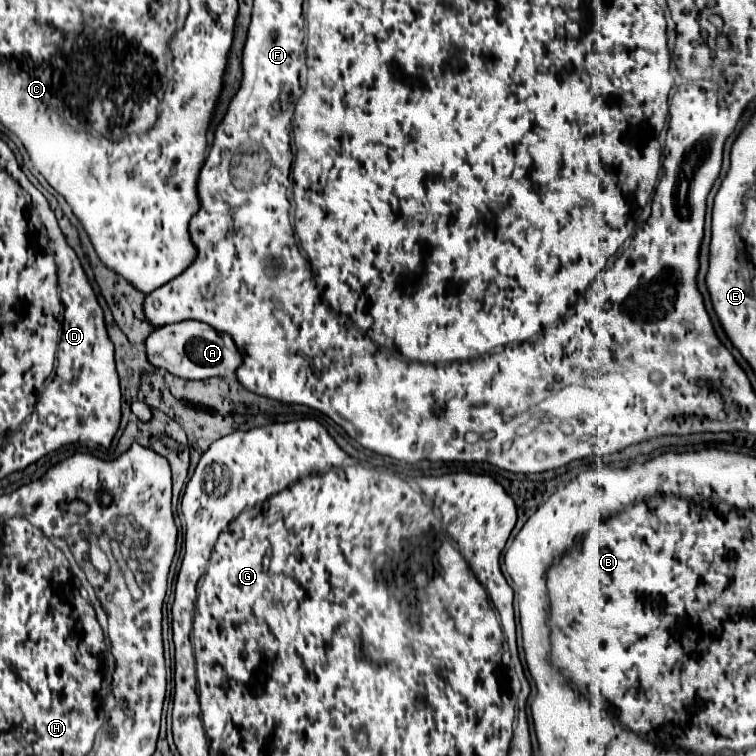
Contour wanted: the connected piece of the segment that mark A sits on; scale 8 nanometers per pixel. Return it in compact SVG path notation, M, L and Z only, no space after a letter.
M181 321L181 323L157 327L149 335L145 349L147 349L149 361L157 369L165 369L183 379L233 377L243 359L237 345L231 341L231 335L219 333L207 323L199 323L199 321Z

